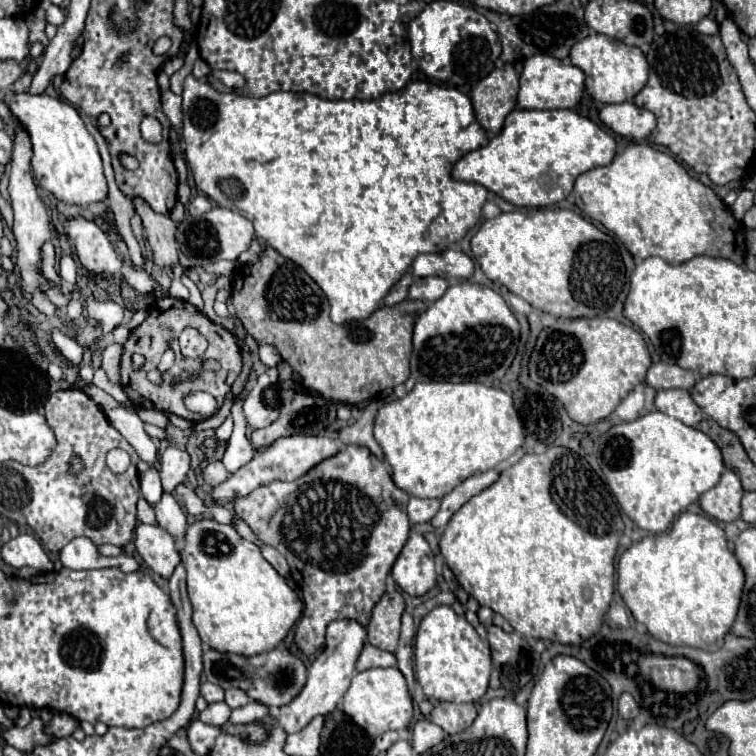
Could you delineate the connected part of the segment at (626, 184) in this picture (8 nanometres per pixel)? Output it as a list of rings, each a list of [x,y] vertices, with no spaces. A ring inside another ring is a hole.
[[[646,141],[628,145],[611,165],[579,175],[573,195],[575,205],[613,231],[633,257],[647,259],[657,255],[671,265],[685,263],[695,255],[723,257],[737,265],[745,261],[743,223],[733,217],[711,187],[693,179],[679,161],[653,149]]]

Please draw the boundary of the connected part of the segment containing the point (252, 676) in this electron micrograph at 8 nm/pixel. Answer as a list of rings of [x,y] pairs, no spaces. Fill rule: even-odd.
[[[207,647],[203,651],[203,661],[205,661],[203,673],[207,681],[223,689],[241,689],[249,695],[249,699],[267,705],[269,709],[291,703],[301,693],[307,681],[307,667],[287,647],[279,647],[269,653],[261,653],[253,657],[241,657],[233,653],[221,653],[219,657],[219,651],[213,651],[211,647]],[[219,661],[221,661],[221,675],[219,675]]]

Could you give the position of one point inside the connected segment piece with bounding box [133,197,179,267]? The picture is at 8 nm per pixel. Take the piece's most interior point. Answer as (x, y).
(160, 230)

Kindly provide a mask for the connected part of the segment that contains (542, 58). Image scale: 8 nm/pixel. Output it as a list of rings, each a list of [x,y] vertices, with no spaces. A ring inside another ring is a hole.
[[[533,55],[525,61],[521,73],[521,89],[519,89],[519,109],[573,109],[585,91],[585,73],[559,61],[551,55]]]

